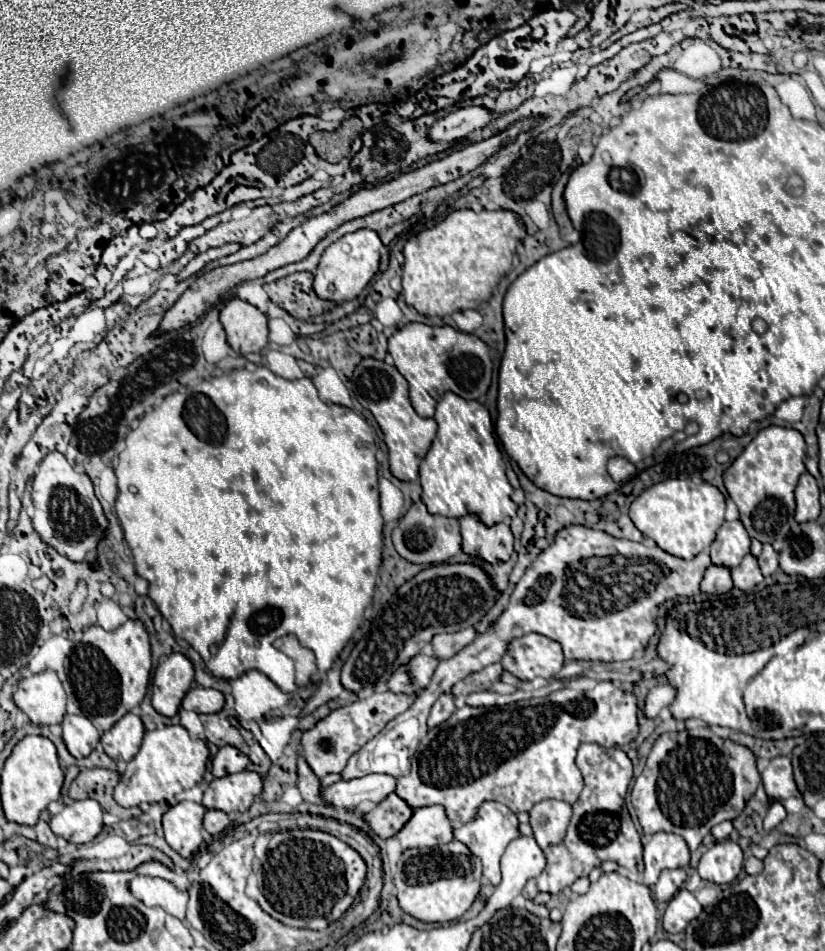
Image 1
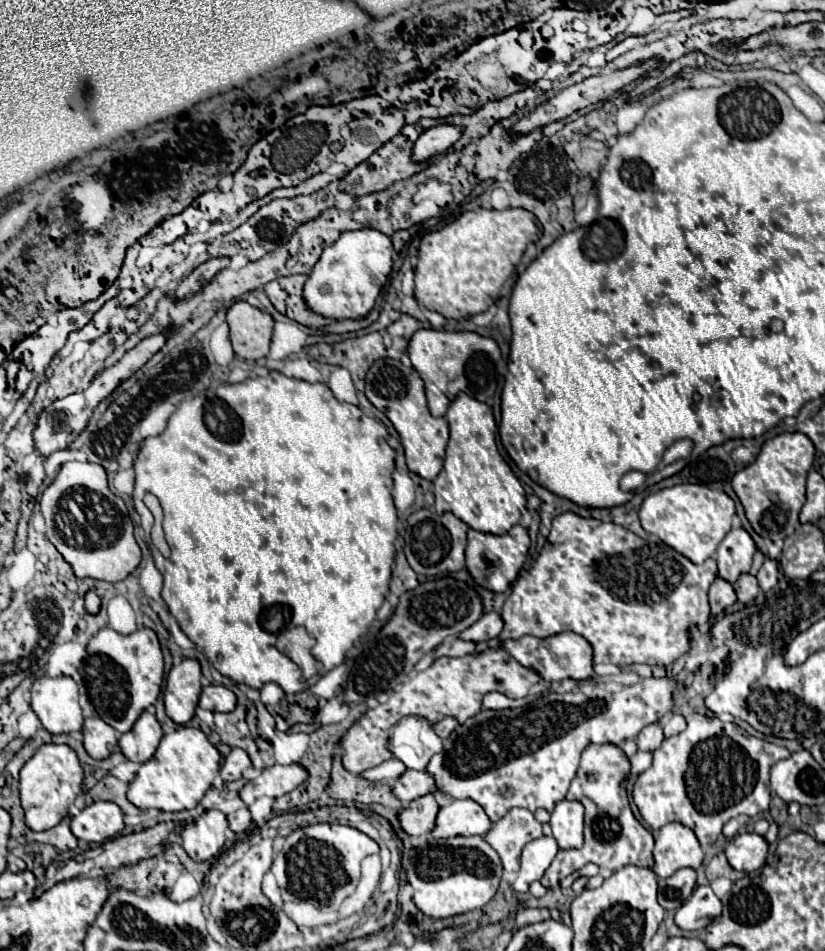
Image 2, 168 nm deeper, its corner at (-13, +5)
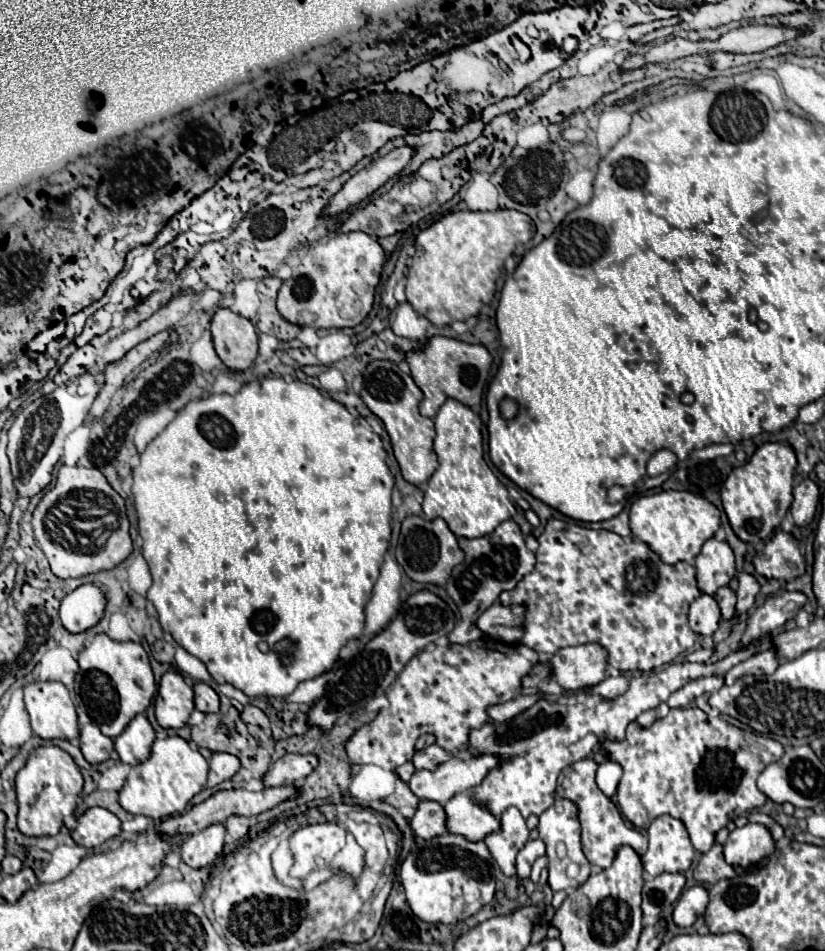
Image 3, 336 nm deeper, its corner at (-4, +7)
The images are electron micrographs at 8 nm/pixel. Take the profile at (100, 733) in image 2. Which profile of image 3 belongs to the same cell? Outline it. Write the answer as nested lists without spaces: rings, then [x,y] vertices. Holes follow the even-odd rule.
[[[86,724],[80,730],[80,750],[90,764],[106,762],[112,754],[112,738],[104,736],[94,724]]]

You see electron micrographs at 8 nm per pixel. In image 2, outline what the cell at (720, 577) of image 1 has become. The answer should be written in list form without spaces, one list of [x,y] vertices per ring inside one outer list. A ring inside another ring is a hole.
[[[721,576],[715,578],[715,582],[711,584],[711,590],[709,590],[709,604],[711,604],[711,612],[713,614],[719,614],[723,608],[731,606],[737,602],[737,594],[733,590],[733,584],[723,580]]]

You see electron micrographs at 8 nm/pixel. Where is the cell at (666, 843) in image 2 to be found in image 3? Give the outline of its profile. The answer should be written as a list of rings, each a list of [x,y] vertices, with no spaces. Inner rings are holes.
[[[668,814],[658,816],[648,828],[648,850],[642,856],[650,876],[662,872],[686,872],[694,860],[694,848],[682,820]]]

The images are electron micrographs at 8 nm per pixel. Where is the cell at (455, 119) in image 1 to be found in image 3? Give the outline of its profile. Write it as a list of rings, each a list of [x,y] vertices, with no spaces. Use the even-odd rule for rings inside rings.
[[[396,148],[386,156],[372,160],[368,166],[356,172],[348,182],[344,182],[344,186],[322,208],[322,216],[338,216],[350,206],[366,200],[392,176],[402,172],[410,158],[412,158],[412,148]]]

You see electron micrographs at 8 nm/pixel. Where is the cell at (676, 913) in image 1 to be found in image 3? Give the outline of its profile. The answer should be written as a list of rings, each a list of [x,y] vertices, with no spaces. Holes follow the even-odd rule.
[[[696,884],[682,892],[682,896],[674,908],[674,914],[672,914],[674,922],[682,928],[688,928],[696,922],[698,916],[704,914],[706,906],[708,906],[708,892],[704,886]]]

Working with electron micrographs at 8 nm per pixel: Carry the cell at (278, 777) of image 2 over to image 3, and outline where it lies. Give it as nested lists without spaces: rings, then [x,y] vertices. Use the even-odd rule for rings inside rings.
[[[286,754],[278,762],[272,764],[268,776],[264,776],[266,786],[284,786],[298,784],[318,766],[318,758],[314,754]]]

